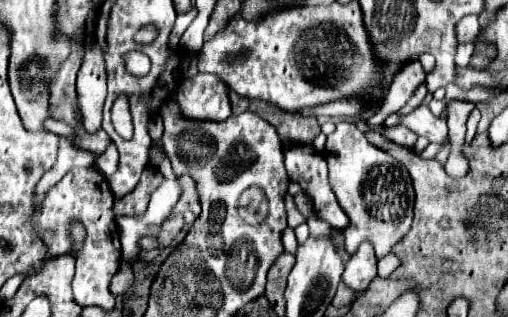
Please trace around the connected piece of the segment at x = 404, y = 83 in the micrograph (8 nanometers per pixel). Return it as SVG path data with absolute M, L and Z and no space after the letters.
M421 62L403 64L401 68L397 68L397 72L393 74L389 96L387 96L385 104L381 106L381 110L367 120L369 126L379 126L391 112L397 112L405 106L405 102L409 100L413 90L421 84L421 68L423 68Z

